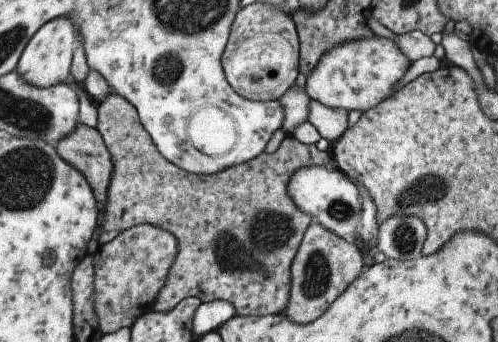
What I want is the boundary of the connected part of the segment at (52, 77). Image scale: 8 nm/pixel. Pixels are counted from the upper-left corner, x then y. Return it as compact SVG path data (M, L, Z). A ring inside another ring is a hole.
M67 17L46 22L29 39L19 57L16 73L28 84L46 89L62 83L72 84L70 68L72 56L79 42L78 30Z

